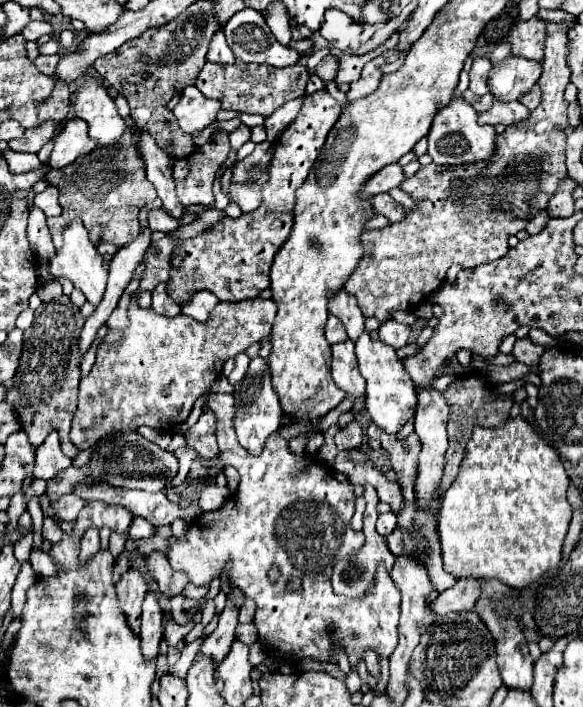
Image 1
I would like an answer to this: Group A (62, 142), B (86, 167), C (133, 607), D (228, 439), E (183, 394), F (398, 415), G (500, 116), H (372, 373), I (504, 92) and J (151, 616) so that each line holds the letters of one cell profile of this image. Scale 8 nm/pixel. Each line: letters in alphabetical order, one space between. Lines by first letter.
A
B
C
D
E
F H
G
I
J

